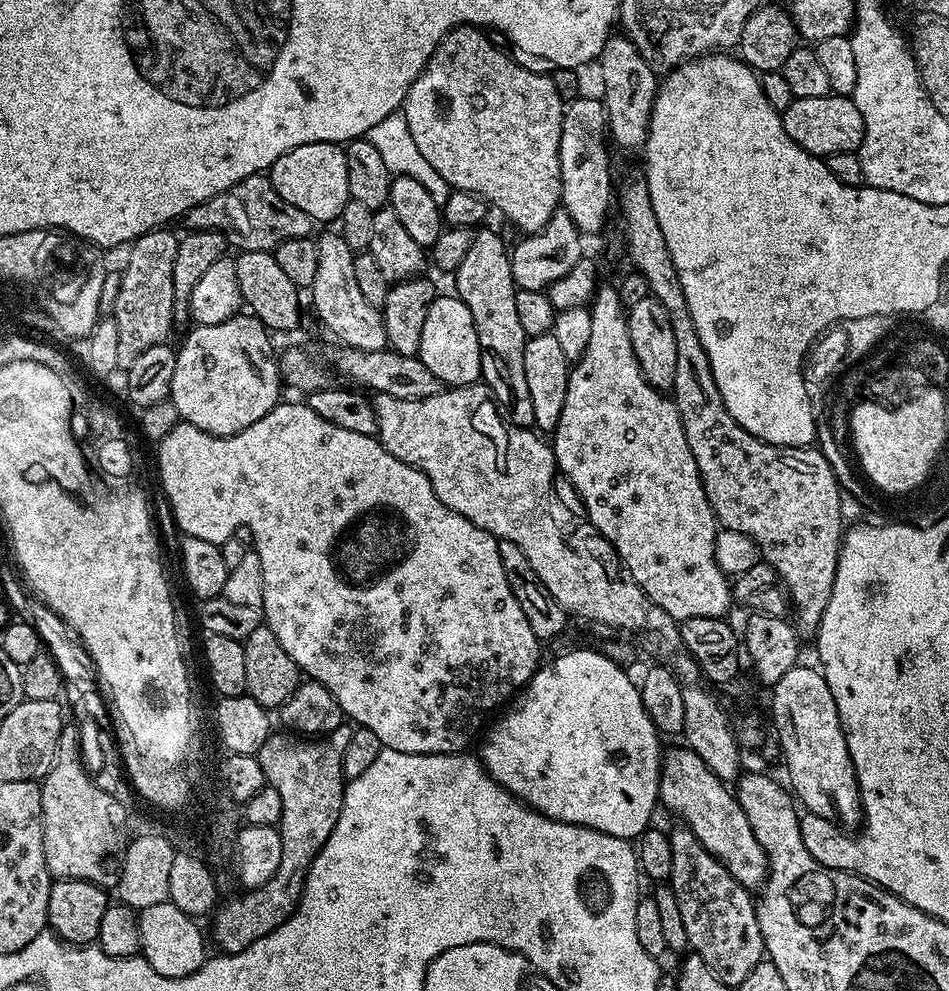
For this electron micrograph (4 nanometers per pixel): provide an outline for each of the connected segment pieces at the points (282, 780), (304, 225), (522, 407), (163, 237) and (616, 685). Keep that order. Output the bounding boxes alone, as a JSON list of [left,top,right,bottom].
[[211,723,352,953],[182,174,314,253],[454,226,534,429],[111,227,178,370],[478,648,662,842]]

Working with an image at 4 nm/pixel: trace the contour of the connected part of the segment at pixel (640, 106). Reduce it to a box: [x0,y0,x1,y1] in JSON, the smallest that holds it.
[598,34,658,151]

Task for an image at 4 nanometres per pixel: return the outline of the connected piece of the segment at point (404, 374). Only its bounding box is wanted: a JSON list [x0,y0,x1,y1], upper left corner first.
[278,344,446,400]

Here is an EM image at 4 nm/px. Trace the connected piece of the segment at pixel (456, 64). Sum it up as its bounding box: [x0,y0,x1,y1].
[402,26,566,233]

